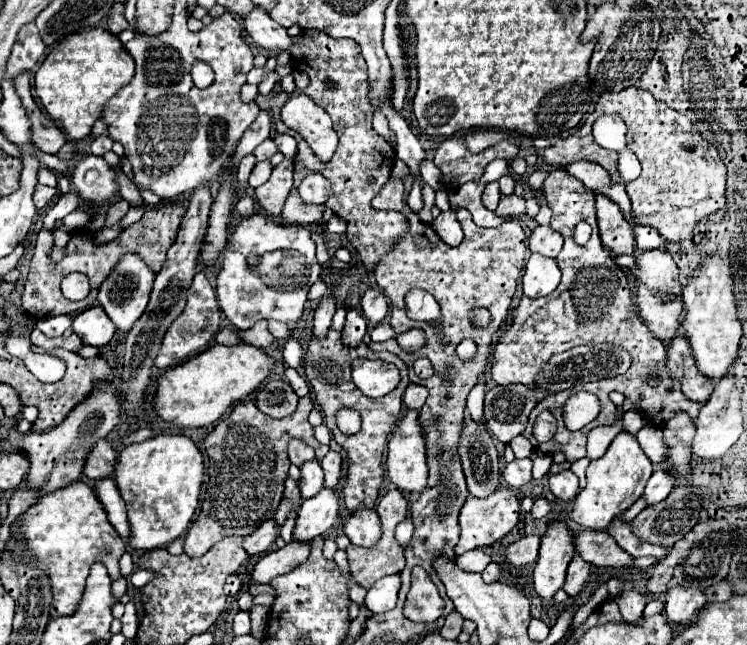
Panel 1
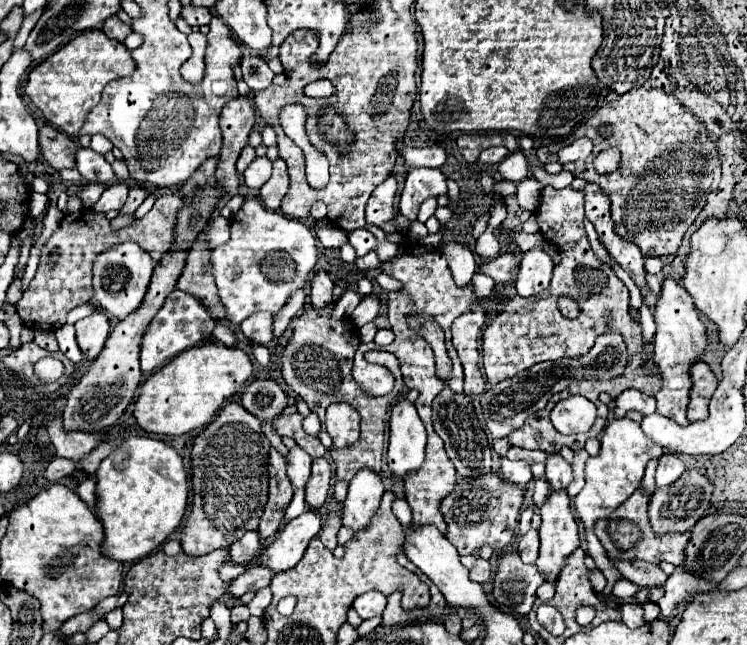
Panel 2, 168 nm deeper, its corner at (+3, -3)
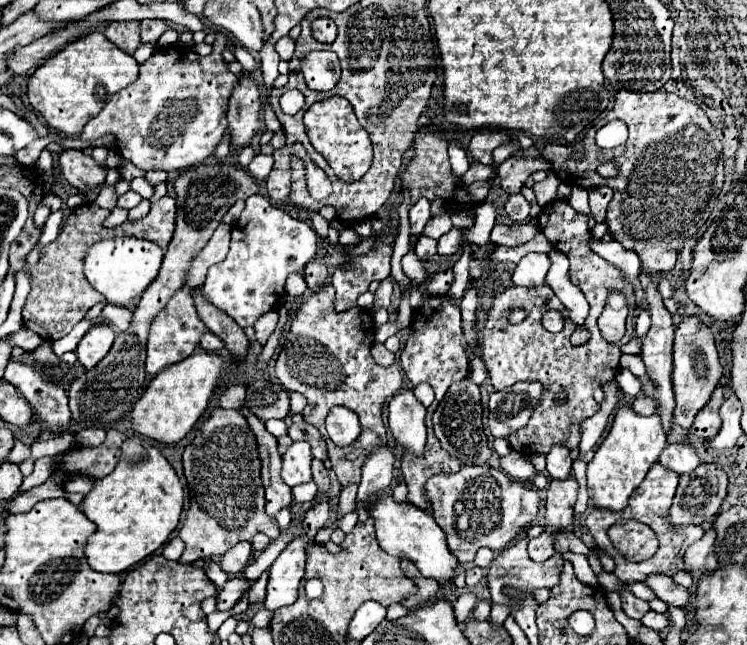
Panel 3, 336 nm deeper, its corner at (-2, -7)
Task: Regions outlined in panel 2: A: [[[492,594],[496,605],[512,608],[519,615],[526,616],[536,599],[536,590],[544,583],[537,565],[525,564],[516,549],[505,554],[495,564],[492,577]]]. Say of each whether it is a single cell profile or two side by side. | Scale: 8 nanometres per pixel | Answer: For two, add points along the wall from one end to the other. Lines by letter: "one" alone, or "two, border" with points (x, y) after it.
A: one

